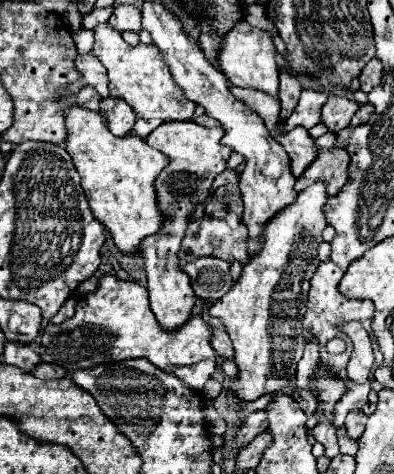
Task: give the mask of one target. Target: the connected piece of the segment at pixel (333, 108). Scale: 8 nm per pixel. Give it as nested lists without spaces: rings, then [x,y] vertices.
[[[329,94],[323,110],[321,110],[321,122],[327,124],[329,130],[339,132],[349,126],[353,114],[359,110],[359,104],[353,100],[347,100],[343,96]]]

